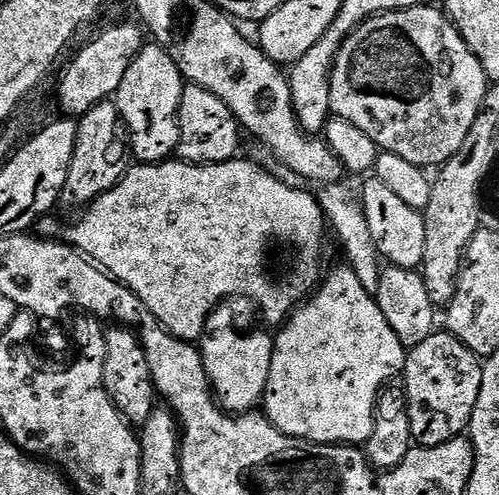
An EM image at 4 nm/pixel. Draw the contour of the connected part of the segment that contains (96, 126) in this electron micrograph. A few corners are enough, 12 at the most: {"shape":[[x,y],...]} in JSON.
{"shape":[[119,106],[77,120],[59,204],[86,206],[119,183],[129,140]]}

